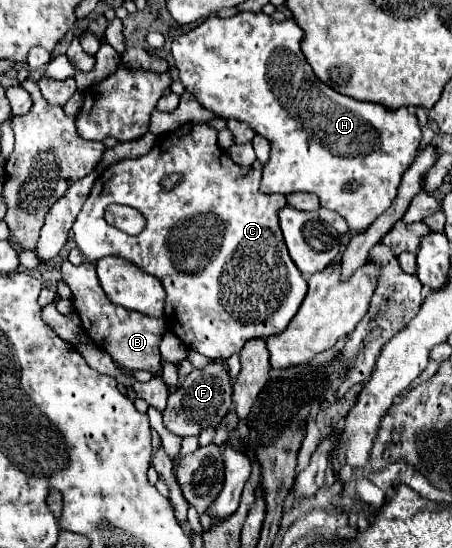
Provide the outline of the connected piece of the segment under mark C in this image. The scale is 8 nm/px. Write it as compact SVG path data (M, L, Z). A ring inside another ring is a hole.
M184 123L176 131L160 135L148 155L122 159L100 173L72 227L74 241L90 263L96 263L106 255L120 255L138 265L144 273L158 277L166 291L164 321L168 331L188 349L198 351L208 359L228 359L230 355L240 353L248 339L266 339L284 331L308 291L306 279L288 255L278 225L278 211L286 205L286 197L262 193L261 176L262 170L244 169L230 161L226 151L218 147L218 131L214 127L208 123ZM172 173L178 173L180 179L172 191L164 191L162 179ZM110 203L138 209L146 217L144 231L134 237L108 225L104 209Z

